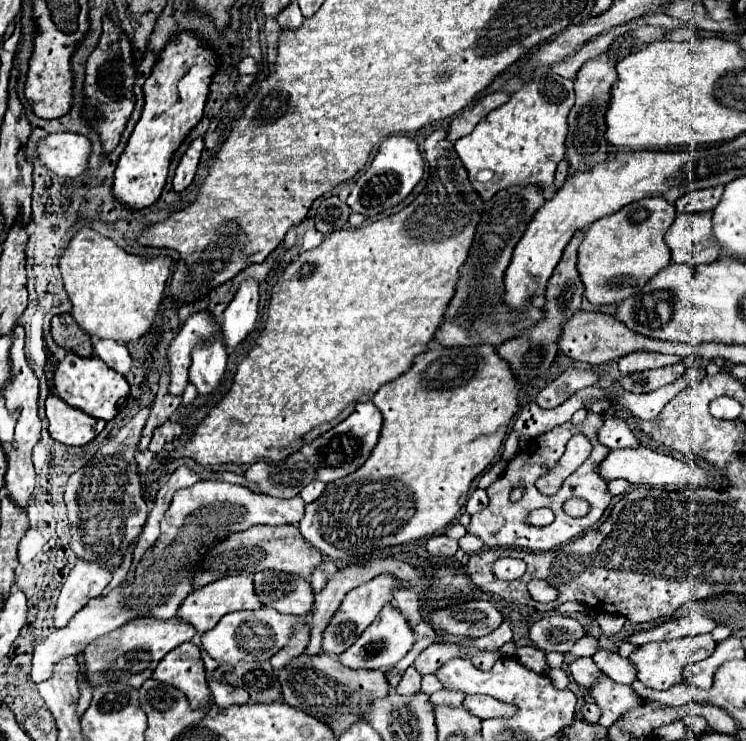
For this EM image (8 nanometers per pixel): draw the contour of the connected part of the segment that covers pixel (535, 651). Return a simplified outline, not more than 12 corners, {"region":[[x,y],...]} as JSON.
{"region":[[522,646],[516,656],[526,668],[548,674],[546,654],[536,646]]}

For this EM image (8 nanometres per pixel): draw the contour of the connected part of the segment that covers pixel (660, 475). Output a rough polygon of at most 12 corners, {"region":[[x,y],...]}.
{"region":[[642,446],[610,450],[604,480],[708,488],[706,468]]}

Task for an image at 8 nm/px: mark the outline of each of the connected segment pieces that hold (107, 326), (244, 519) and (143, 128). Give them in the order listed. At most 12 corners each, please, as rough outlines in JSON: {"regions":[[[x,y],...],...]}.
{"regions":[[[82,228],[60,258],[78,326],[152,330],[170,256],[126,254]],[[200,480],[178,490],[134,580],[36,644],[32,680],[134,618],[170,620],[198,562],[304,500]],[[190,32],[168,42],[114,172],[148,208],[202,118],[218,60]]]}

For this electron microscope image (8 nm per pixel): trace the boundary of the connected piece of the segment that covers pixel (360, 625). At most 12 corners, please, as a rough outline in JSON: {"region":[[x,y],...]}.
{"region":[[380,574],[350,590],[324,630],[340,654],[376,620],[398,578]]}

